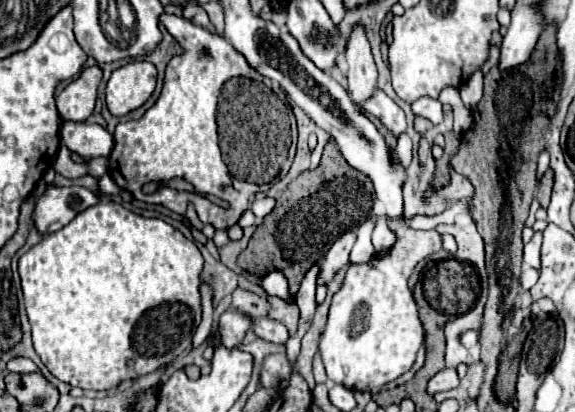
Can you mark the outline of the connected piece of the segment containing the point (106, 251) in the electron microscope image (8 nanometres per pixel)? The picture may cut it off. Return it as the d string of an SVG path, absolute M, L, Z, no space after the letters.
M99 202L85 212L79 212L65 228L43 236L39 244L29 248L19 258L19 276L21 276L21 290L25 298L25 308L33 332L33 346L39 354L41 362L49 368L49 372L59 378L61 382L67 382L71 386L87 388L87 390L111 390L123 380L133 380L137 376L149 374L157 370L159 366L171 364L183 350L191 346L191 336L201 322L201 296L199 296L199 284L201 284L201 270L203 270L203 256L193 240L185 238L177 228L171 224L159 220L159 218L143 218L133 214L131 210L123 208L115 202Z

